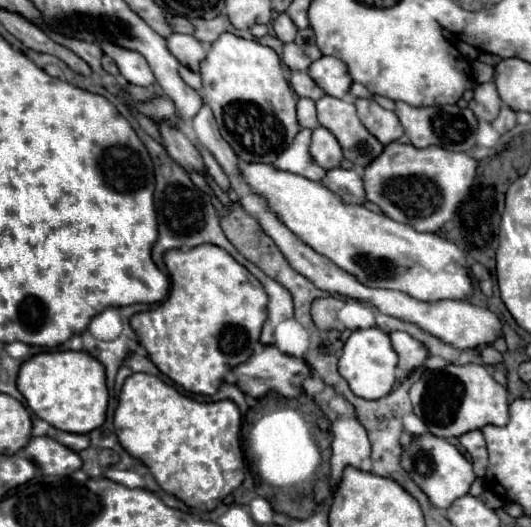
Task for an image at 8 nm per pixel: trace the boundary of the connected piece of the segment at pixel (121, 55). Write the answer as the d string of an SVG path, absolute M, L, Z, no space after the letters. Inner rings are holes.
M107 41L99 43L99 47L103 49L103 53L107 53L119 65L121 75L129 83L143 85L143 87L151 87L155 83L151 67L149 67L149 63L145 61L145 57L141 53L119 47L119 45L113 45L113 43L107 43Z

